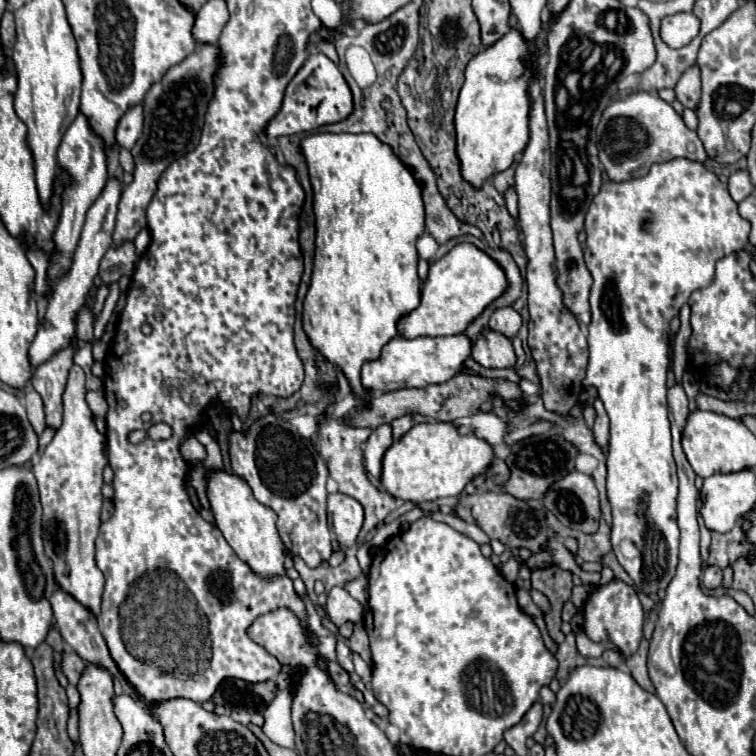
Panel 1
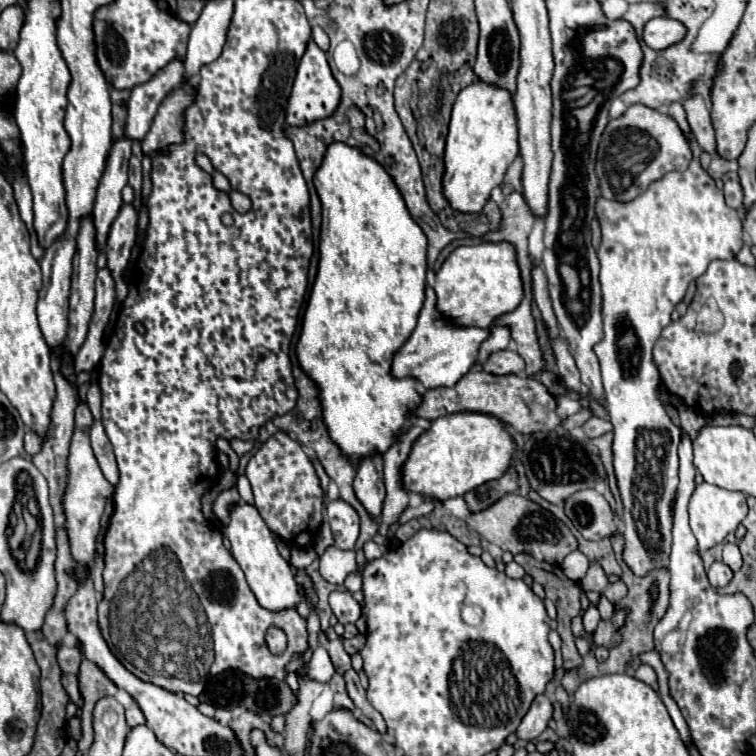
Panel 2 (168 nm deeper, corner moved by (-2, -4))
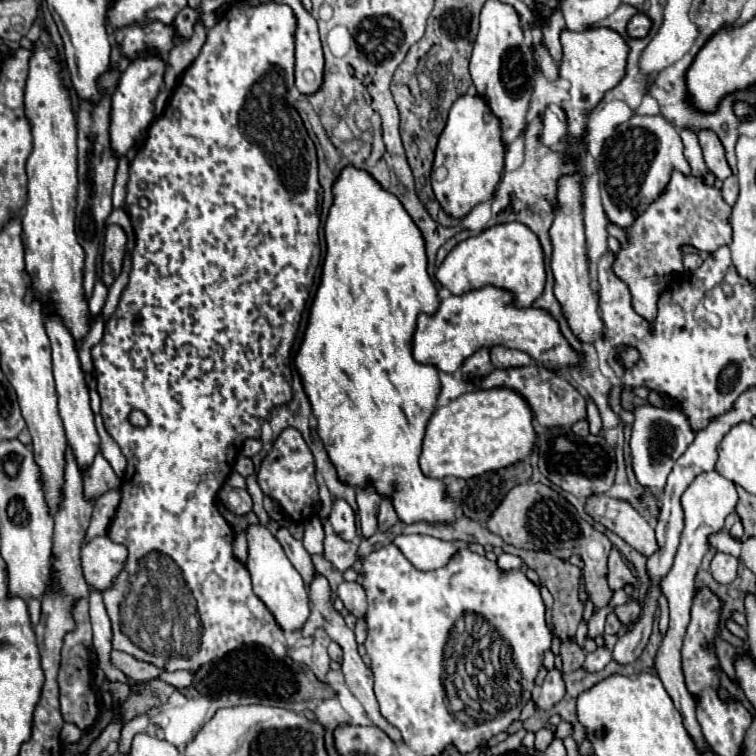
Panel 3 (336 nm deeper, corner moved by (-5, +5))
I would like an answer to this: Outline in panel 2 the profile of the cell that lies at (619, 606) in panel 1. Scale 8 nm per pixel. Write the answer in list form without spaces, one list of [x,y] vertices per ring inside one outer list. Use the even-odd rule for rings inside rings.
[[[622,609],[618,613],[614,613],[612,621],[600,621],[598,629],[594,631],[592,641],[596,645],[602,645],[602,647],[616,645],[616,641],[618,641],[618,629],[624,625],[624,619],[626,619],[626,611]]]

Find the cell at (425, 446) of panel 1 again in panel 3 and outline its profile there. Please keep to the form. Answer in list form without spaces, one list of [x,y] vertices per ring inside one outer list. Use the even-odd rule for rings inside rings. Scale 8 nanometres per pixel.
[[[491,388],[465,392],[433,412],[419,458],[421,470],[429,478],[447,476],[469,480],[489,470],[499,470],[525,460],[535,444],[533,414],[527,402],[513,390]]]

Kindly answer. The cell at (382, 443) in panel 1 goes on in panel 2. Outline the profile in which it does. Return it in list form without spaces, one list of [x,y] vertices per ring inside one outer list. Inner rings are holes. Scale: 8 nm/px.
[[[368,457],[358,465],[354,479],[354,493],[358,501],[364,505],[368,515],[376,521],[382,513],[382,497],[386,489],[382,489],[382,457]]]

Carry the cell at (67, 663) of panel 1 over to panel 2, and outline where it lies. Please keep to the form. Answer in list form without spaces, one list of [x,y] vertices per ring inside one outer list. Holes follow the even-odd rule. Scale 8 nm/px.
[[[88,659],[82,661],[78,679],[80,679],[80,693],[84,697],[84,705],[82,705],[82,739],[86,743],[82,743],[82,745],[90,747],[92,741],[94,741],[94,729],[92,729],[94,705],[102,697],[116,695],[118,687],[104,675],[104,671],[96,663],[92,663]]]

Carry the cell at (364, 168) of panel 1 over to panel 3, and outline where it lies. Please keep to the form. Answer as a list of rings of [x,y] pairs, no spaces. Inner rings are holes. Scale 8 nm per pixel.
[[[347,164],[339,172],[339,176],[333,184],[333,204],[329,208],[329,216],[327,216],[327,222],[325,222],[325,240],[327,240],[327,252],[325,252],[321,282],[319,282],[317,294],[315,294],[313,304],[311,304],[309,324],[307,324],[307,330],[305,330],[303,344],[301,344],[301,348],[295,356],[295,366],[301,374],[303,388],[309,396],[313,416],[317,420],[317,432],[319,432],[323,444],[325,444],[325,450],[327,450],[331,462],[335,464],[337,474],[343,482],[347,482],[351,486],[357,486],[357,488],[371,482],[381,496],[391,498],[401,522],[405,522],[405,524],[413,524],[413,522],[419,522],[419,520],[453,522],[455,520],[455,502],[451,498],[445,498],[443,482],[435,480],[435,478],[427,478],[421,472],[421,468],[417,468],[421,446],[423,446],[423,436],[425,436],[425,426],[427,426],[427,420],[431,418],[431,414],[435,410],[435,402],[437,402],[437,396],[439,396],[439,390],[441,390],[439,370],[435,366],[419,364],[411,356],[411,340],[413,340],[413,332],[415,332],[417,314],[419,312],[433,314],[439,308],[439,300],[435,300],[437,288],[435,288],[433,280],[427,274],[425,238],[421,236],[421,230],[417,228],[417,224],[413,224],[411,216],[405,212],[405,208],[397,200],[397,196],[393,196],[391,192],[385,192],[385,188],[381,188],[381,184],[377,184],[377,180],[373,180],[373,176],[369,176],[369,172],[361,172],[359,168],[353,168],[353,164]]]

